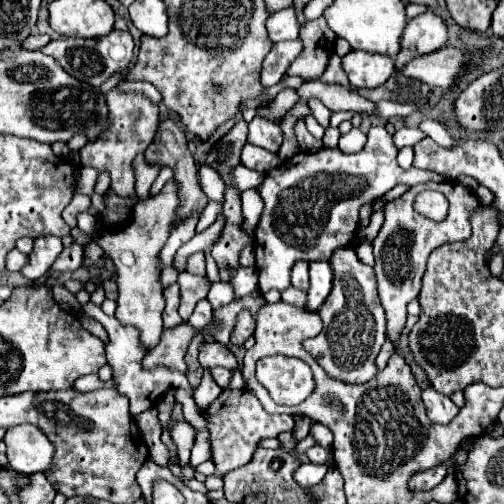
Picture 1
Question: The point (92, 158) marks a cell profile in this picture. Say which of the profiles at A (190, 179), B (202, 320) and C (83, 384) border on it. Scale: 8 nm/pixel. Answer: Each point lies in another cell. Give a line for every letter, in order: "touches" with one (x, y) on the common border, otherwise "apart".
A: touches (153, 139)
B: apart
C: apart

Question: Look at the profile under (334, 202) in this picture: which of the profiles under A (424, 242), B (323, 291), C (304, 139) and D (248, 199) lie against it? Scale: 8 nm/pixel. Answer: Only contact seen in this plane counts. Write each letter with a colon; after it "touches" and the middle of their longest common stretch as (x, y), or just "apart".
A: touches (430, 181)
B: touches (318, 260)
C: touches (311, 151)
D: touches (260, 210)

